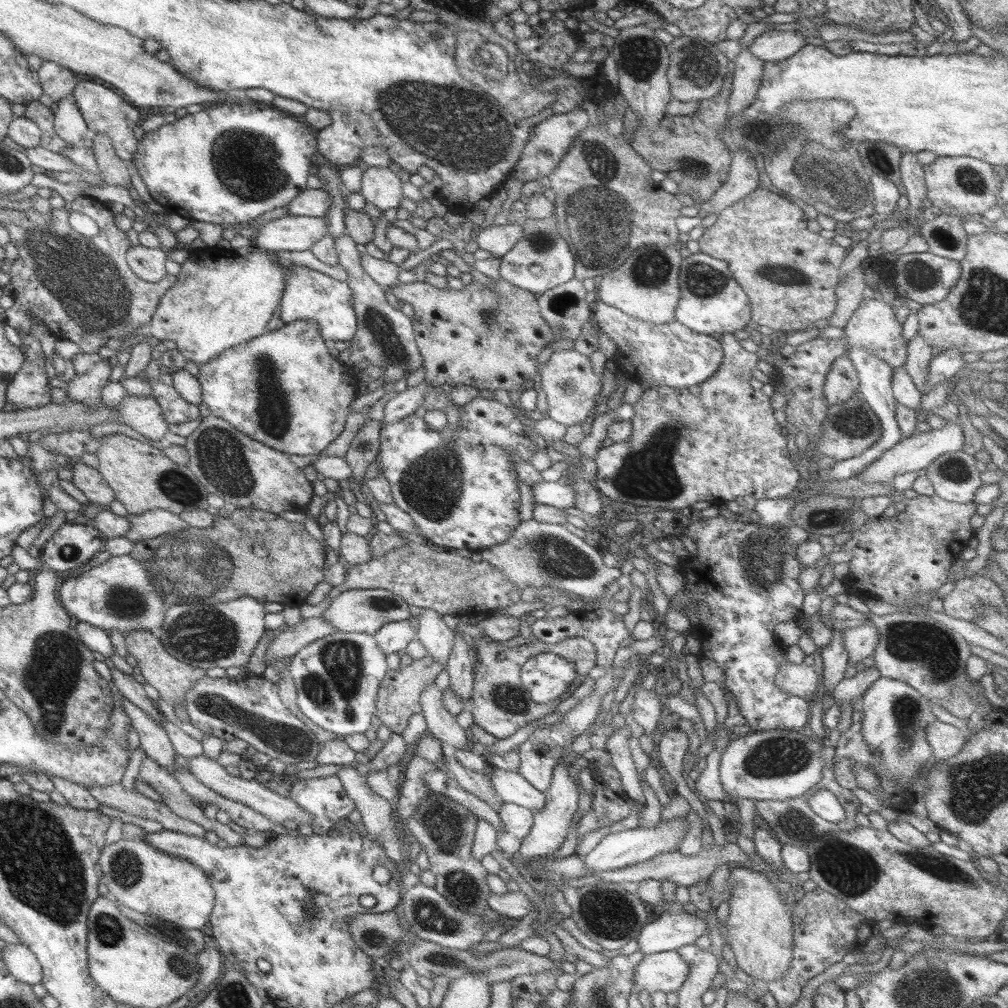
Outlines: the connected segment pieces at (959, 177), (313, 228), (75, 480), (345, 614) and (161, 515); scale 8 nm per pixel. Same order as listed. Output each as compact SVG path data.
M968 156L936 158L930 165L923 166L927 197L932 206L948 216L981 215L1001 202L999 192L1002 179L995 167L982 160Z
M283 212L282 216L278 214L272 218L278 220L272 220L260 228L253 246L270 254L276 254L280 250L306 251L328 233L326 221L312 216L291 216Z
M75 460L70 470L72 471L72 484L75 484L78 490L82 490L82 494L87 496L89 502L102 506L114 502L113 490L104 482L97 468Z
M380 588L342 592L332 599L330 607L322 614L322 618L336 632L363 633L369 636L377 634L386 624L409 620L411 617L410 606L402 598Z
M162 509L146 511L139 515L129 514L127 517L129 529L125 537L132 543L188 528L187 523L178 514Z

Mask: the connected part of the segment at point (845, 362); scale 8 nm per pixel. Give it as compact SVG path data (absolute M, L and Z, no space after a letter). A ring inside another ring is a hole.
M848 354L839 356L826 376L823 395L829 405L846 402L859 392L859 378Z

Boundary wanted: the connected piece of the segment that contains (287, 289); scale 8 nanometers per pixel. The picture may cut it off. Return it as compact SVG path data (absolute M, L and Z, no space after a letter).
M282 262L285 265L285 283L281 296L280 320L285 324L297 320L314 321L324 340L352 340L357 329L357 314L353 307L353 294L346 281L339 281L304 265Z

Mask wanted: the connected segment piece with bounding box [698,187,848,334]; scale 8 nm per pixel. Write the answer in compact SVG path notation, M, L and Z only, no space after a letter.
M758 187L736 204L724 209L714 225L704 229L704 234L698 240L700 253L727 264L735 281L747 293L751 304L751 319L760 326L768 326L773 331L781 330L790 334L811 328L816 320L827 319L835 311L838 270L848 250L833 239L810 232L807 228L808 222L809 218L796 203L768 189Z

